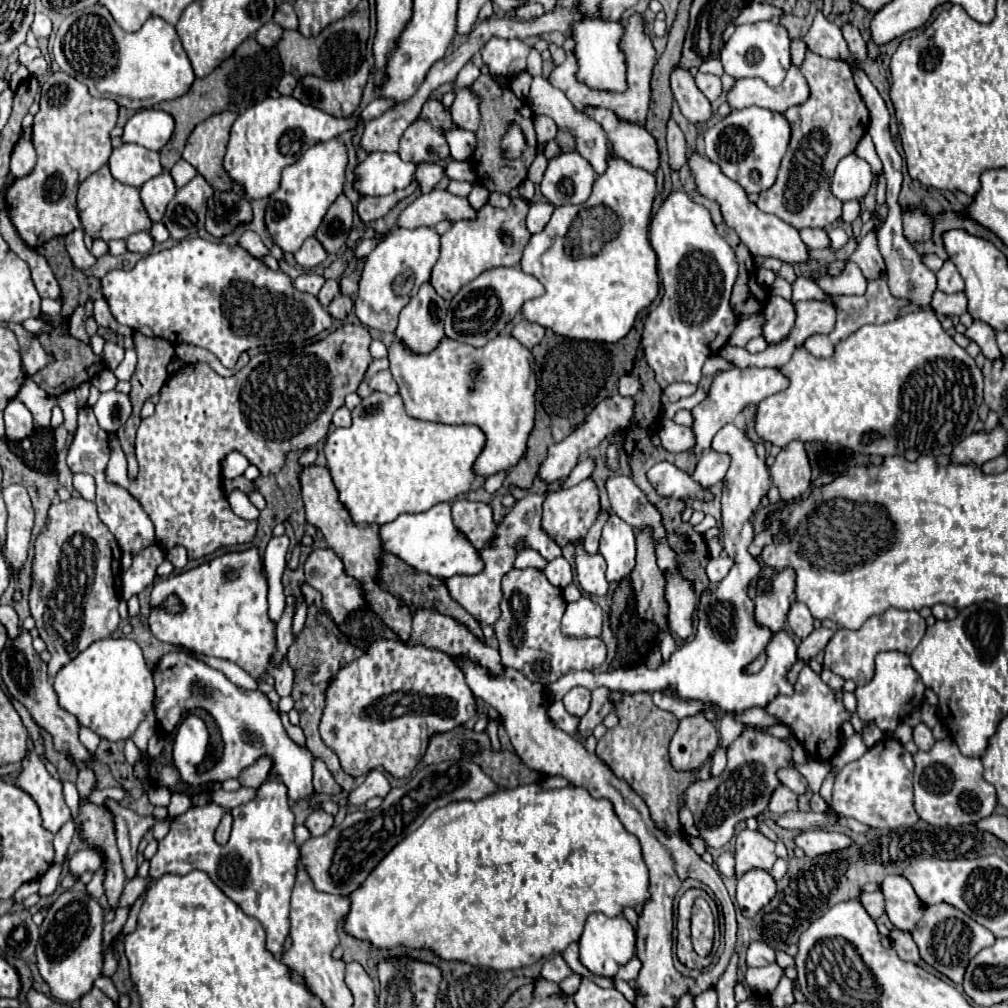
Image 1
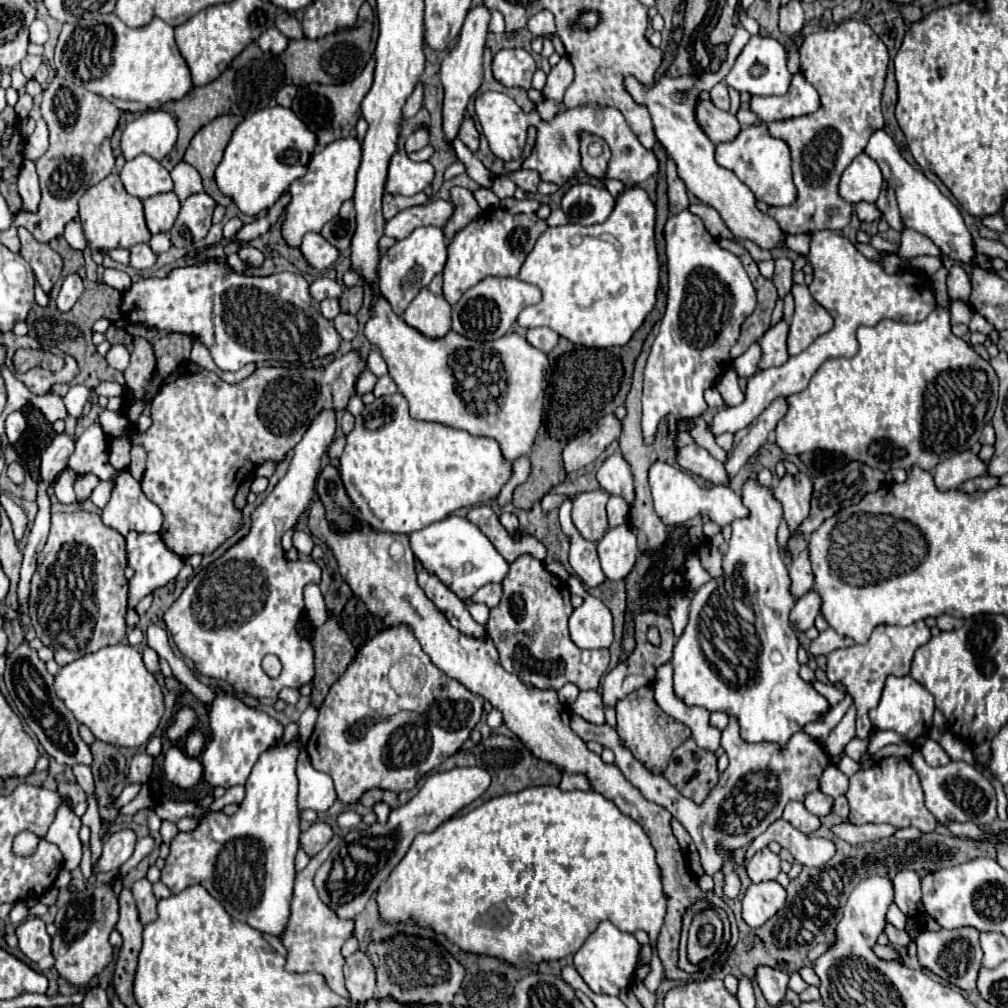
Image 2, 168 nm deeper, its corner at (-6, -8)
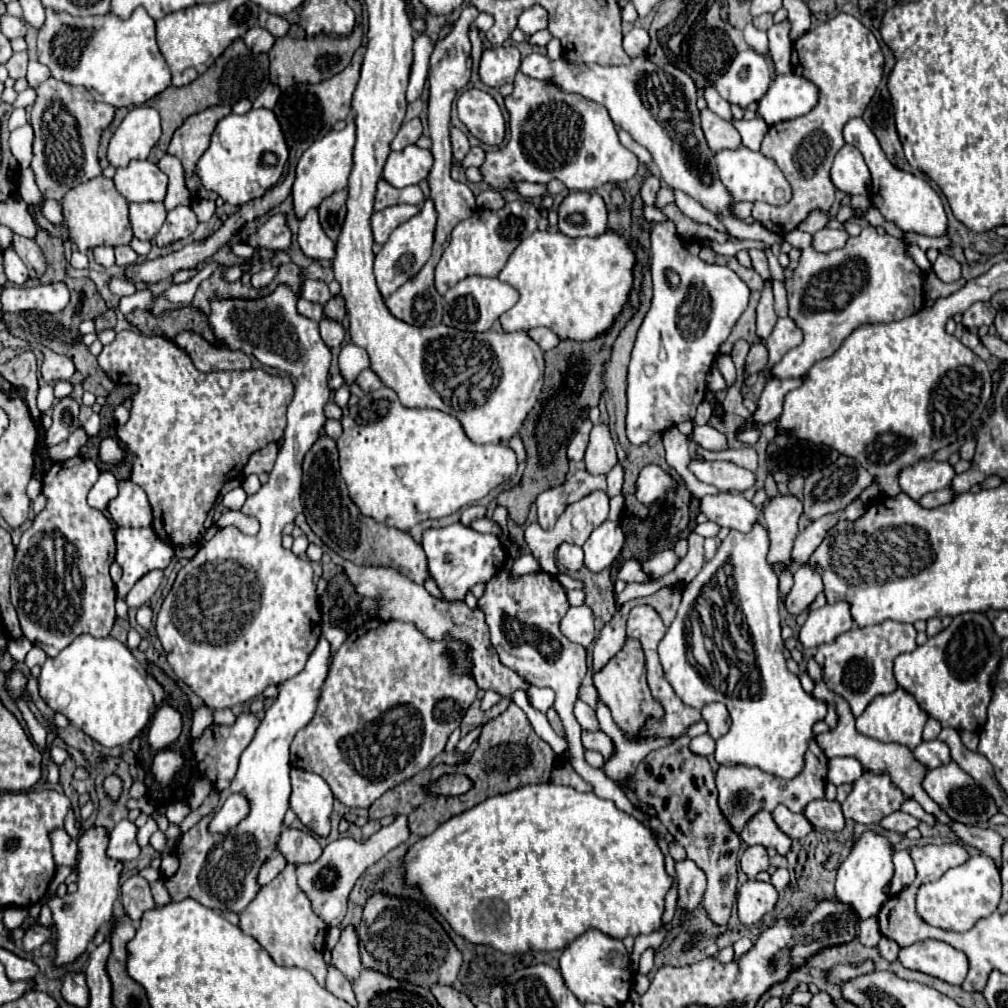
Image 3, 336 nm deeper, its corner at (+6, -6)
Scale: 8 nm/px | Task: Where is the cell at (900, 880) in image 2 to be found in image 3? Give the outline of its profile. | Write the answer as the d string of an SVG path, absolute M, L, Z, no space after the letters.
M906 850L894 852L892 862L894 862L894 878L890 880L888 892L894 892L894 896L896 896L898 892L902 892L902 888L908 888L916 880L916 870L914 870L914 862Z

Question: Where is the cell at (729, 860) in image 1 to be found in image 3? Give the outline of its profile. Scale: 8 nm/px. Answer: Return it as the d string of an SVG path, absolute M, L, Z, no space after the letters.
M762 810L758 812L740 832L740 838L750 846L750 844L760 844L766 848L774 848L778 854L786 856L792 848L792 840L776 826L772 820L772 814Z

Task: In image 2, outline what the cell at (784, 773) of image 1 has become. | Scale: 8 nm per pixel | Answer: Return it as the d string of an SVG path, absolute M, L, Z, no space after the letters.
M818 792L818 794L808 794L806 800L804 800L804 806L816 814L818 818L824 818L832 812L832 804L834 804L834 798L832 796L826 796L824 792Z

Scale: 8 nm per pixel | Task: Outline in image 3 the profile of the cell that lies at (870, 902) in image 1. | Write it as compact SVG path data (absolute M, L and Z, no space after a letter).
M882 936L880 944L878 944L878 950L880 950L880 954L882 954L886 960L894 962L894 960L898 958L898 950L900 950L900 946L898 946L898 944L894 944L894 940L890 940L890 938Z

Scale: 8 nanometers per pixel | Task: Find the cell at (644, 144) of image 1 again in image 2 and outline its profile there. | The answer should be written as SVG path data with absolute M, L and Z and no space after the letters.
M584 104L584 106L560 110L550 122L544 122L538 116L538 110L532 110L530 114L534 116L534 126L538 132L536 132L534 148L532 148L530 156L522 162L522 168L536 170L544 182L558 182L560 186L566 186L572 180L582 180L584 176L588 176L584 172L584 168L580 166L580 132L596 134L596 136L604 138L606 144L610 146L612 158L608 160L604 178L616 178L630 188L634 184L644 182L646 178L650 178L654 172L658 172L656 156L650 150L646 150L638 142L638 138L634 138L622 112L616 108Z

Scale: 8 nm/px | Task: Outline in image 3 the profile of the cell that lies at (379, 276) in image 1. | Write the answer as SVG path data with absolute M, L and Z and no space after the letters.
M426 200L420 214L410 218L408 222L400 224L388 238L388 242L382 246L382 250L376 254L374 260L374 276L378 282L380 294L386 298L390 292L396 292L410 276L416 276L420 268L426 264L432 252L432 242L434 242L434 226L436 226L436 212L432 200Z

